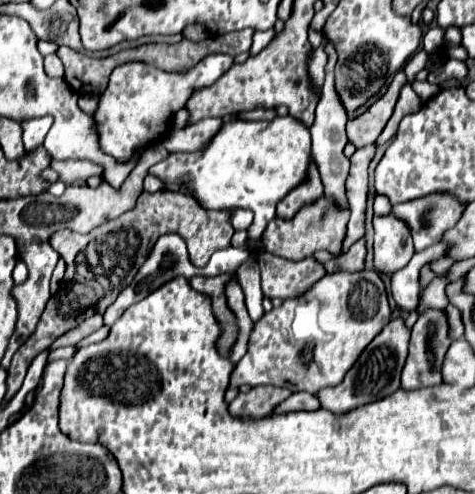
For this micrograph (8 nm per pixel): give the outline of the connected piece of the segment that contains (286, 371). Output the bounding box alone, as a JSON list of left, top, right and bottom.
[231,271,391,393]

